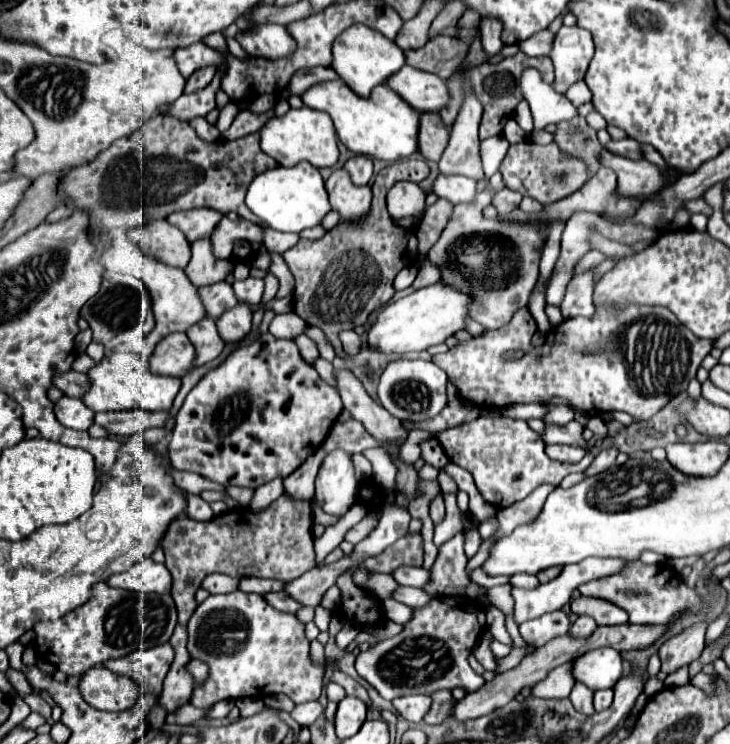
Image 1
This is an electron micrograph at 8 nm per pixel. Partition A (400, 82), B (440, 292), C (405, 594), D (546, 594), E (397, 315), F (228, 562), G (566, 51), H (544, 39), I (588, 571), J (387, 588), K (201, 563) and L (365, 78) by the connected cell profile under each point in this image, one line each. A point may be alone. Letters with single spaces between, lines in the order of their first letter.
A
B E
C
D I
F K
G
H
J
L

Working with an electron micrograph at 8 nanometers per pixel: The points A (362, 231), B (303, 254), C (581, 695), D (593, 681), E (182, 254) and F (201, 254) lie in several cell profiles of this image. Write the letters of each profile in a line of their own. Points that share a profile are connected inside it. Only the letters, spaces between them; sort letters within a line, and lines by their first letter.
A B
C
D
E
F

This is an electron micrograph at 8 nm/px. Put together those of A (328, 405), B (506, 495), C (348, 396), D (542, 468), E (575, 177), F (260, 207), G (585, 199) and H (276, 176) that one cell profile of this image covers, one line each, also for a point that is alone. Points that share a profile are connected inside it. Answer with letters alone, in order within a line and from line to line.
A
B D
C
E
F H
G

